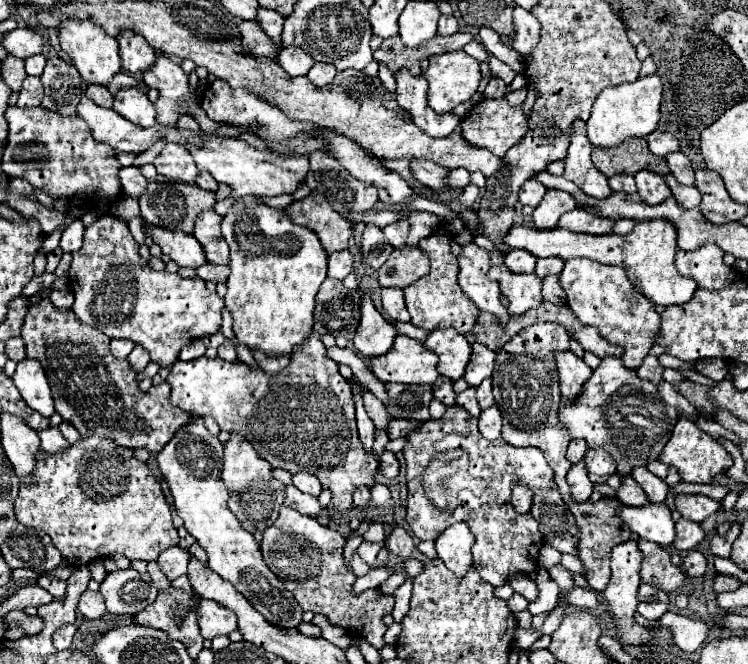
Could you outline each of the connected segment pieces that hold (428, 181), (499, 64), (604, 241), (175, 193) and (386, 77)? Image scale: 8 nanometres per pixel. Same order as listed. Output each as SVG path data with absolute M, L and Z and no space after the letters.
M410 158L410 172L414 174L414 178L422 184L426 184L428 188L440 190L446 188L444 178L448 174L448 168L440 168L438 164L430 162L430 160L420 160L420 158Z
M490 56L490 58L488 58L488 64L490 64L490 70L492 70L492 76L502 78L506 84L510 84L510 82L514 80L516 72L514 72L514 70L512 70L508 64L504 64L502 60L498 60L498 58Z
M652 220L652 222L638 222L636 228L626 234L604 234L604 236L592 236L592 234L572 234L562 228L554 230L536 230L528 226L512 226L504 242L510 248L522 248L532 252L538 258L558 256L562 260L570 258L590 258L600 264L614 264L622 266L626 270L628 280L632 286L636 286L638 292L642 292L648 300L660 306L672 306L672 304L684 304L692 298L696 290L696 282L680 276L674 266L674 252L676 248L676 230L666 220Z
M152 180L148 182L148 190L146 194L140 198L140 210L142 210L142 218L154 226L166 228L166 230L182 230L186 234L194 232L194 224L200 212L204 210L214 210L216 204L216 194L198 188L196 184L180 184L180 182L172 182L172 180Z
M379 63L379 73L378 76L380 80L382 80L382 84L384 84L384 88L388 90L388 92L395 92L396 91L396 81L389 71L387 66L383 63Z

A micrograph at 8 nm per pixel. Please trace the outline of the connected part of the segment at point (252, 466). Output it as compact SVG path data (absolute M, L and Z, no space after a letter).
M234 432L230 434L230 440L224 444L222 480L230 492L230 500L228 500L230 512L240 520L240 524L250 534L264 532L264 528L268 528L276 520L278 510L284 502L284 484L274 480L270 476L270 470L272 466L266 460L262 460L242 436L236 436Z

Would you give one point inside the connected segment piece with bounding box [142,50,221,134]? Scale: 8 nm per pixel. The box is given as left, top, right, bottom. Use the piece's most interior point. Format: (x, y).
(164, 75)

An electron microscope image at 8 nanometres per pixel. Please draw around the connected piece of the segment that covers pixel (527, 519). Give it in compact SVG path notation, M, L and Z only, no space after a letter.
M452 406L440 420L428 420L418 430L406 436L410 442L404 448L406 458L406 478L408 478L408 506L406 520L412 532L420 540L436 540L452 522L466 522L476 536L472 556L474 566L492 586L506 586L508 578L514 574L532 574L538 568L538 554L544 546L542 534L534 516L518 514L512 506L512 486L526 484L530 490L552 490L554 488L554 472L544 460L540 448L516 448L508 444L504 438L494 442L486 440L478 432L478 420L468 416L464 408Z

